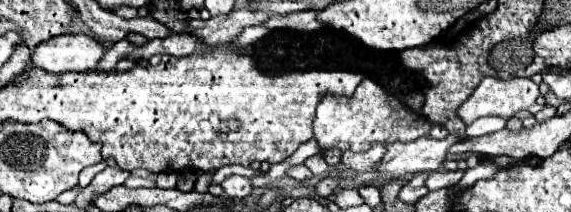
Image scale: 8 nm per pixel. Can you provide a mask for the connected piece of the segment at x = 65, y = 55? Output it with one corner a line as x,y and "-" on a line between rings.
64,34
40,42
32,52
32,66
52,74
94,70
104,56
104,46
86,34

